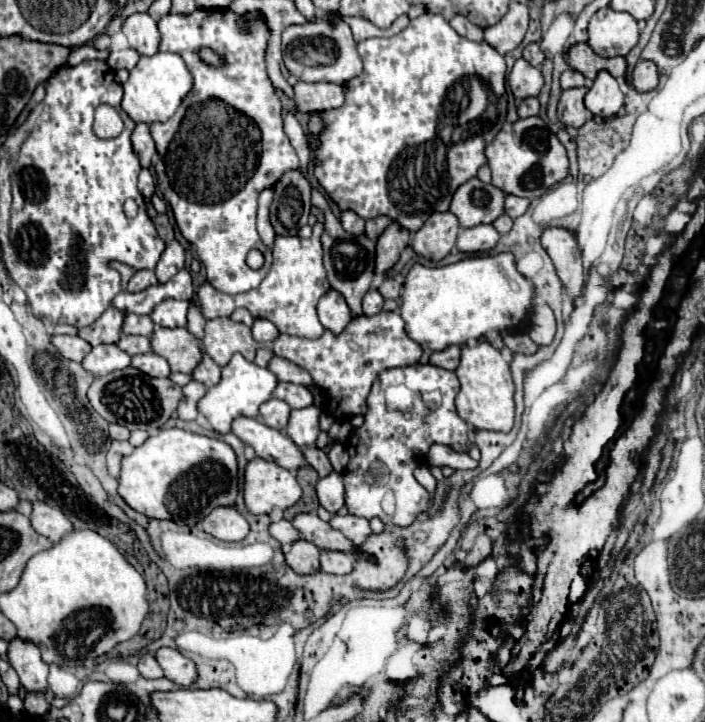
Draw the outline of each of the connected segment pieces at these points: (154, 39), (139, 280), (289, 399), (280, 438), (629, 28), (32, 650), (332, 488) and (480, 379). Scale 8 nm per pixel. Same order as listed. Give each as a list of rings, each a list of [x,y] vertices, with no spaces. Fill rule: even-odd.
[[[131,14],[123,22],[123,34],[129,40],[129,46],[143,56],[151,56],[159,50],[159,32],[157,22],[149,14]]]
[[[137,270],[127,284],[127,292],[141,292],[147,286],[153,286],[153,284],[157,284],[153,270]]]
[[[279,382],[273,396],[287,402],[291,408],[305,408],[305,406],[313,404],[311,392],[305,386],[291,384],[291,382]]]
[[[239,416],[231,424],[231,432],[267,462],[275,462],[277,466],[287,468],[291,472],[305,464],[303,452],[295,446],[295,442],[279,430],[261,424],[261,420]]]
[[[601,8],[589,22],[589,46],[599,56],[627,56],[637,40],[637,20],[627,12]]]
[[[13,638],[7,648],[7,660],[19,674],[21,686],[25,686],[27,692],[45,692],[49,666],[41,660],[37,644]]]
[[[331,472],[325,478],[319,478],[317,496],[319,496],[319,504],[327,512],[335,514],[345,504],[345,488],[343,488],[341,474],[339,472]]]
[[[481,340],[473,346],[461,348],[461,362],[455,370],[461,390],[455,398],[455,406],[459,416],[473,428],[473,430],[497,430],[509,432],[513,428],[515,404],[513,404],[513,380],[509,372],[509,364],[503,360],[501,352],[493,348],[487,340]]]

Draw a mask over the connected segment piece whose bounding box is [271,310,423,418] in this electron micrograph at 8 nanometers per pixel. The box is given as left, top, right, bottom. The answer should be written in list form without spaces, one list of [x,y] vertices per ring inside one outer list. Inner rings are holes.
[[[383,310],[375,316],[365,316],[365,314],[353,316],[341,334],[333,334],[331,330],[325,330],[325,334],[315,340],[279,334],[271,342],[271,350],[277,356],[305,368],[311,374],[313,384],[329,392],[331,402],[337,404],[337,412],[343,418],[353,418],[357,414],[367,412],[365,400],[379,372],[387,368],[411,366],[419,362],[423,354],[423,348],[405,334],[405,322],[397,310],[393,312]]]

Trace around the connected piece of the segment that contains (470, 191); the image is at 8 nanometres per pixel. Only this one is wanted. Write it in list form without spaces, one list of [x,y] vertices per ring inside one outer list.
[[[471,178],[457,188],[449,210],[459,218],[463,228],[471,228],[477,224],[491,224],[503,214],[503,204],[505,194],[497,186]]]

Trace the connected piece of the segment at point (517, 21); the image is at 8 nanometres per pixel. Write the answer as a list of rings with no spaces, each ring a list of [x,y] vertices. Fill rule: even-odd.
[[[511,2],[507,14],[493,26],[485,30],[485,40],[497,48],[497,52],[507,54],[517,48],[527,32],[529,8],[519,2]]]

